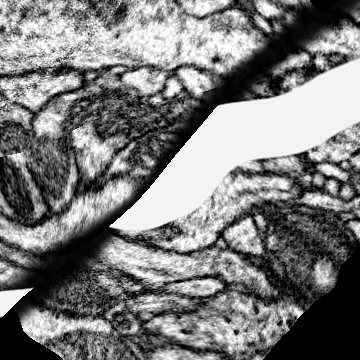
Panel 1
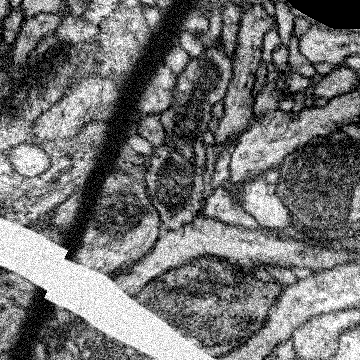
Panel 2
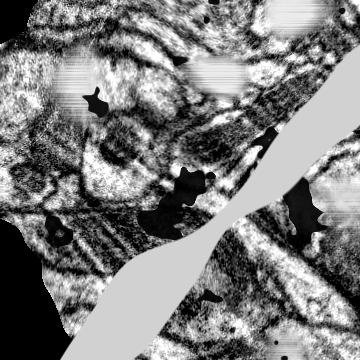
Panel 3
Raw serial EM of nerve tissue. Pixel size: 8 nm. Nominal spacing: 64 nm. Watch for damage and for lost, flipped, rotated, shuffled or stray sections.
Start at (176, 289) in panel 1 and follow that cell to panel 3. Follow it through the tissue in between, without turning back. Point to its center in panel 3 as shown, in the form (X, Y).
(264, 283)

